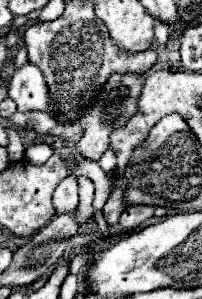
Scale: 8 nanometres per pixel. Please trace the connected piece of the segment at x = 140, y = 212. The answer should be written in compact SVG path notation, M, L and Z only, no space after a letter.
M130 205L122 211L118 225L122 225L124 229L134 229L140 223L144 223L146 219L150 219L154 215L154 207L150 205Z

